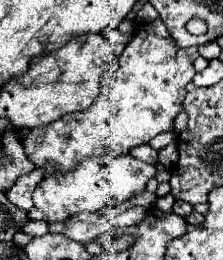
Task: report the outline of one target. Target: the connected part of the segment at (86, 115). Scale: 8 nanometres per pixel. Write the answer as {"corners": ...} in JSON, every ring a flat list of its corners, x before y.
{"corners":[[161,19,141,25,141,29,133,35,133,39,127,43,125,51,119,55,121,67,115,73,105,73,101,79,101,93,95,99,95,103,85,109,71,115,63,115,59,121,49,123,45,127,31,129,25,139,25,151,29,159,37,167,47,167,47,175,53,175,57,171,71,171,75,163,93,157,93,155,105,155,105,153,129,153,129,149,149,143,155,135,163,131,173,131,173,121,177,113,183,109,183,101,187,95,185,85,191,83,195,69,193,61,199,57,197,47,181,49,173,39,169,39,169,31]]}

